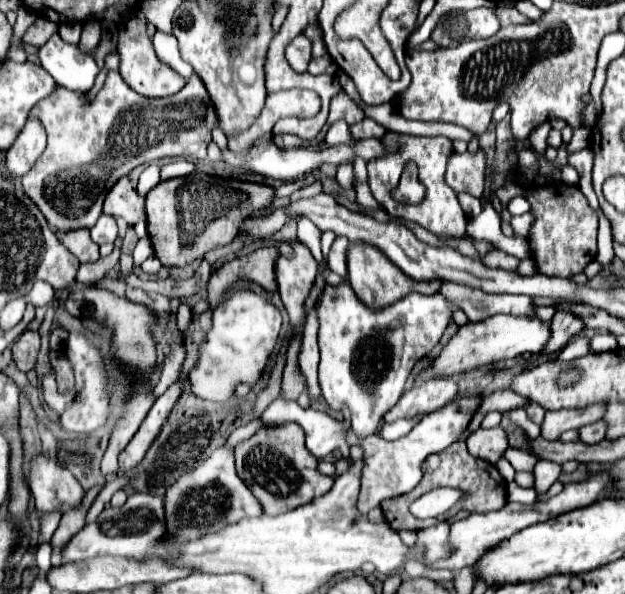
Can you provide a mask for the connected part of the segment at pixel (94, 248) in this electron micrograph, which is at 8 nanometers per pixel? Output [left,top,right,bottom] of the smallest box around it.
[57,228,99,264]

